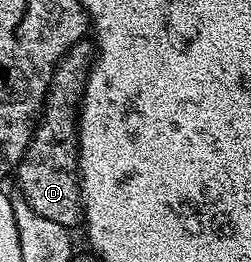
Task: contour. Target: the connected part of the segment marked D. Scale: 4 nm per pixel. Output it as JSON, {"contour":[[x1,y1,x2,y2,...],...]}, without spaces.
{"contour":[[83,38,69,50,53,70,49,92,45,94,45,106,39,116,37,128,27,145,27,153,17,162,16,190,35,209,50,221,73,229,83,219,81,205,81,176,77,157,77,117,81,95,85,91,87,68,95,55,95,47]]}

